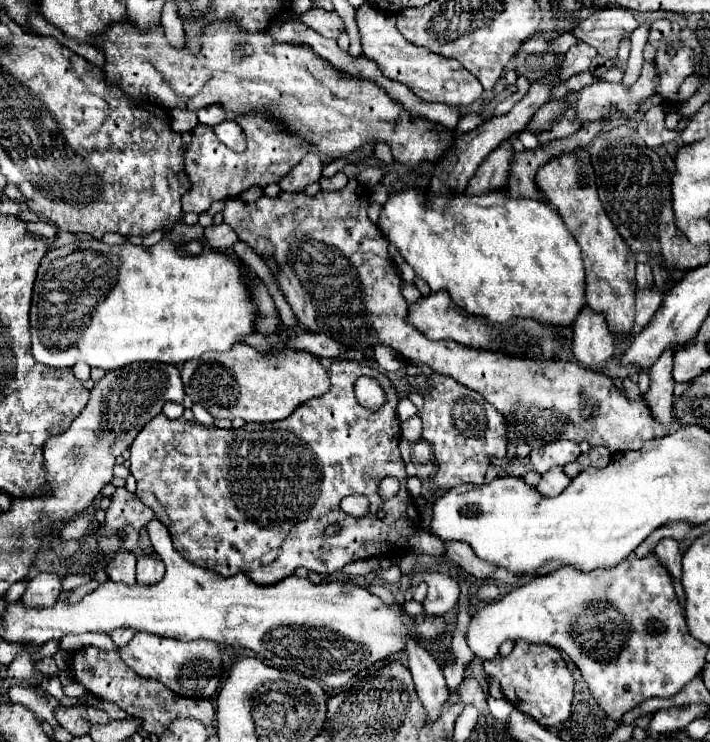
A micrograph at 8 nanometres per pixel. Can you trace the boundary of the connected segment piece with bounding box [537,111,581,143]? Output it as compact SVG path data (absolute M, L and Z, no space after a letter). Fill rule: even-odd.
M567 111L567 115L563 115L563 119L559 119L555 127L551 127L551 131L543 131L543 135L537 135L537 139L539 143L549 143L553 139L563 139L573 135L579 127L581 123L575 123L575 111Z

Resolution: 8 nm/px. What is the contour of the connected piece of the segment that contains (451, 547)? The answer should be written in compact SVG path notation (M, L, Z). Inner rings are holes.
M449 541L445 543L447 547L447 559L451 563L455 563L459 569L467 571L469 575L477 577L477 579L491 579L497 567L491 567L491 563L483 563L481 559L477 559L477 555L471 551L471 547L467 543L461 541Z

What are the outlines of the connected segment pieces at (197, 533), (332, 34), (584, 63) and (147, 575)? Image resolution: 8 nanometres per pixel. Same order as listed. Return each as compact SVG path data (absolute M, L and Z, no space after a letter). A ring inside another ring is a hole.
M333 361L331 363L331 369L329 369L329 377L331 377L331 391L325 393L323 397L319 399L311 399L307 403L303 403L303 407L297 407L287 419L279 421L279 423L245 423L241 429L217 429L217 427L207 427L207 425L201 425L197 421L185 421L183 417L179 419L167 419L163 413L155 419L151 419L151 423L147 423L147 427L143 427L143 431L139 431L139 435L135 437L129 453L129 461L131 461L131 475L135 477L137 481L137 497L149 507L155 511L155 517L169 529L171 533L171 539L173 539L173 545L175 549L193 565L197 567L203 567L203 569L209 569L209 571L215 571L219 575L225 575L225 577L231 577L231 575L237 575L237 573L245 573L249 579L253 579L255 583L259 585L273 585L289 575L295 573L297 567L307 567L309 571L315 571L315 573L321 573L321 575L327 575L327 573L335 573L335 571L341 571L347 563L351 561L357 561L357 559L369 559L369 557L385 557L385 559L395 559L395 557L403 557L405 553L409 553L409 543L407 539L415 533L415 529L421 525L421 515L415 507L415 503L411 503L411 497L407 493L407 475L405 475L405 463L401 459L401 453L399 453L399 437L401 437L401 429L399 429L399 419L397 419L397 395L391 387L391 379L387 375L383 375L381 371L377 369L371 369L371 367L365 367L365 365L359 365L355 361ZM361 375L367 375L367 377L373 377L385 391L385 407L381 407L379 411L371 411L371 409L365 409L357 403L355 399L355 393L353 393L353 387L355 387L355 381L357 377ZM383 477L397 477L399 479L399 493L397 497L389 499L389 501L381 501L381 497L377 495L377 487L381 483ZM353 493L361 493L365 495L369 501L371 501L371 509L369 509L369 515L363 517L363 519L355 519L351 515L347 515L339 503L343 497L347 495L353 495ZM383 509L385 511L385 519L377 519L375 511ZM327 525L337 525L339 527L339 533L337 535L327 535L325 529Z
M309 9L303 17L303 23L321 33L323 37L329 39L339 39L339 35L345 31L345 25L341 17L335 11L325 11L325 9Z
M575 43L565 53L565 57L563 57L563 83L569 77L573 77L573 75L577 75L581 71L587 71L595 55L597 55L597 51L591 45L587 45L587 43Z
M139 555L137 557L137 583L139 585L155 585L163 579L165 565L159 557Z

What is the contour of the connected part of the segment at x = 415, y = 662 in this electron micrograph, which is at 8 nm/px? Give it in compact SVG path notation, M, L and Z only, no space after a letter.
M407 641L405 655L409 659L409 671L415 681L417 697L425 707L425 719L427 723L433 723L439 719L441 707L449 697L443 669L417 641Z

